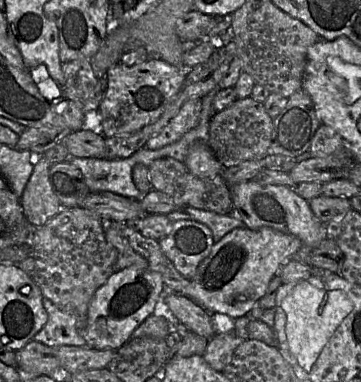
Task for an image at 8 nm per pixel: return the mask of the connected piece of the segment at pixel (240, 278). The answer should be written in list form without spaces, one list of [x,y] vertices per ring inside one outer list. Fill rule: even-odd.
[[[269,227],[252,230],[236,228],[214,243],[209,255],[200,263],[195,275],[190,279],[185,294],[210,313],[219,313],[234,320],[249,315],[255,303],[265,295],[272,278],[279,274],[282,266],[303,246],[302,241],[285,232]]]

